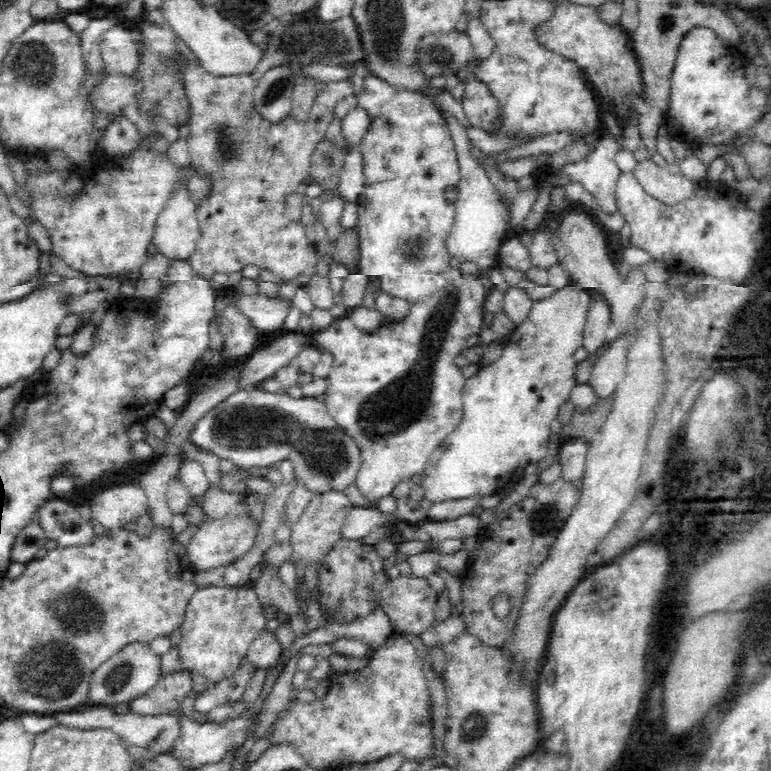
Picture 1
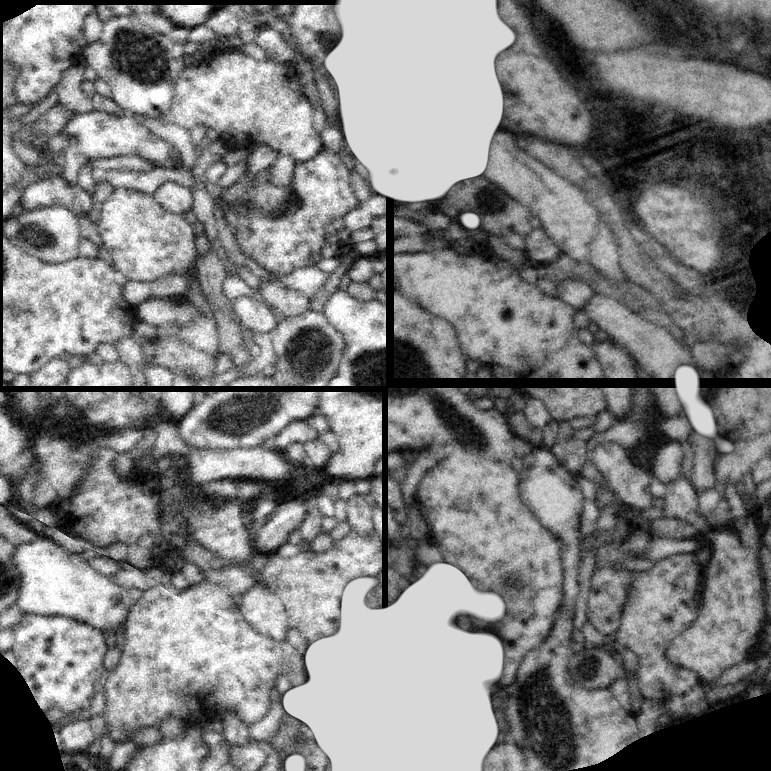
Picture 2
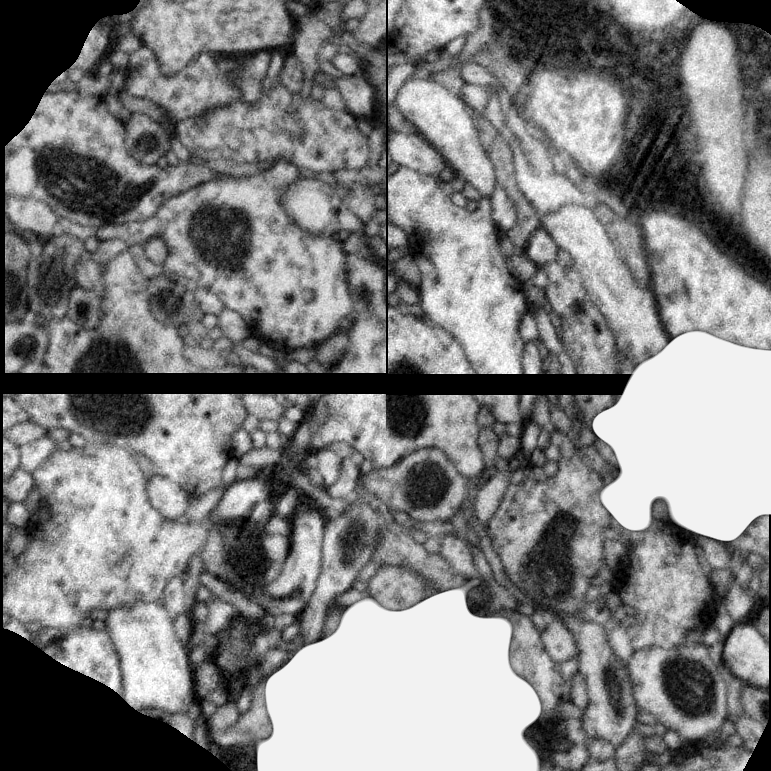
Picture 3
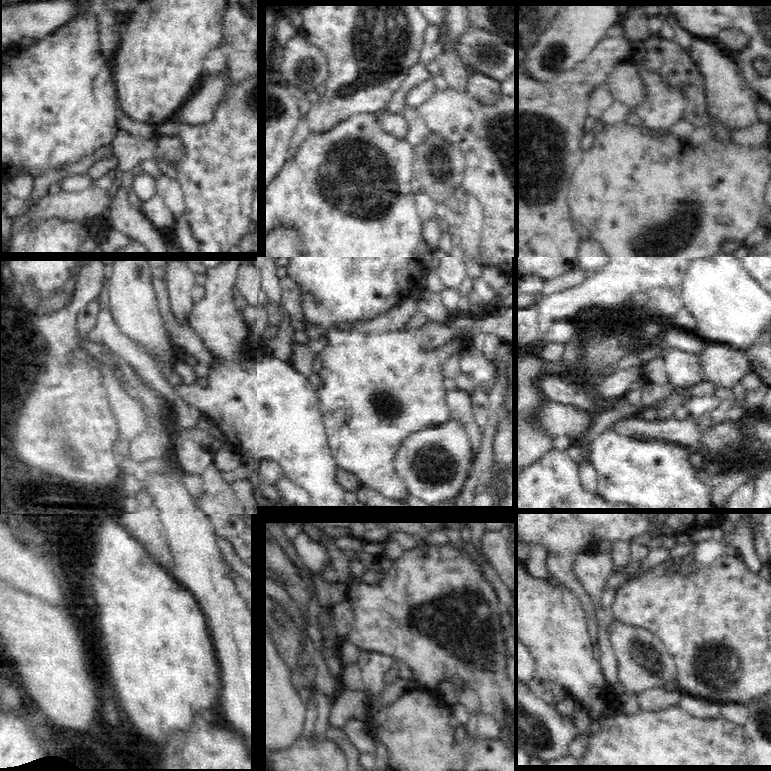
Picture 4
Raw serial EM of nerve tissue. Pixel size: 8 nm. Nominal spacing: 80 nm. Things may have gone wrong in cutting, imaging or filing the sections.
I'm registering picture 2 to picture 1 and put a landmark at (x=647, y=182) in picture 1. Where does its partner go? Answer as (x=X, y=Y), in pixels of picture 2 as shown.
(x=724, y=476)

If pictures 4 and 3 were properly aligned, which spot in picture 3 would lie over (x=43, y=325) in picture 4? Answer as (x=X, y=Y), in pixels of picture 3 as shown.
(x=502, y=45)

